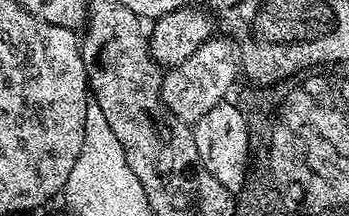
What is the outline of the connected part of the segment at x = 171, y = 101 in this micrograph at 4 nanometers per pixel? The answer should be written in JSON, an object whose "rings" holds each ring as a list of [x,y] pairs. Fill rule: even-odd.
{"rings":[[[218,36],[207,40],[201,48],[199,60],[200,66],[194,58],[190,58],[180,66],[169,69],[163,75],[161,84],[161,101],[165,108],[189,124],[194,124],[212,108],[227,101],[242,72],[240,46],[232,38]]]}

